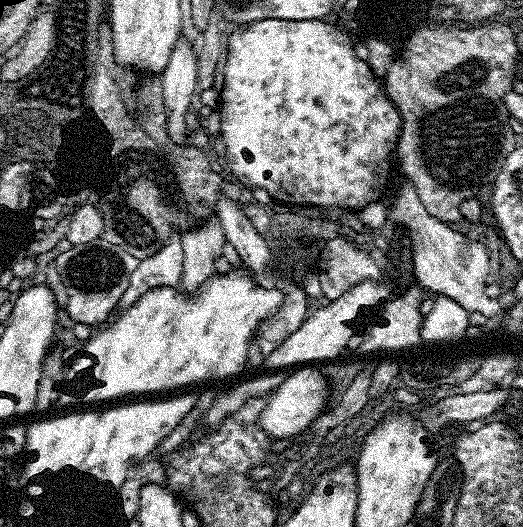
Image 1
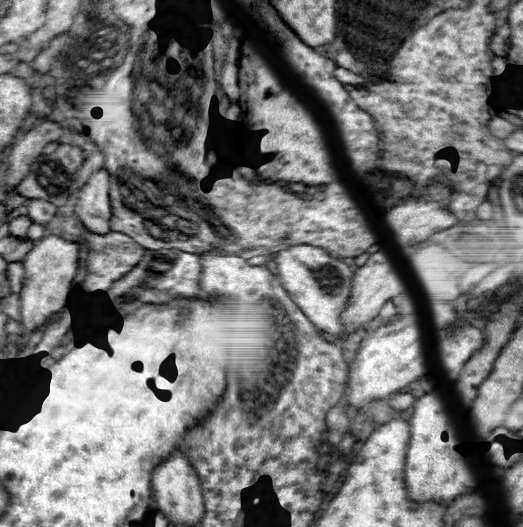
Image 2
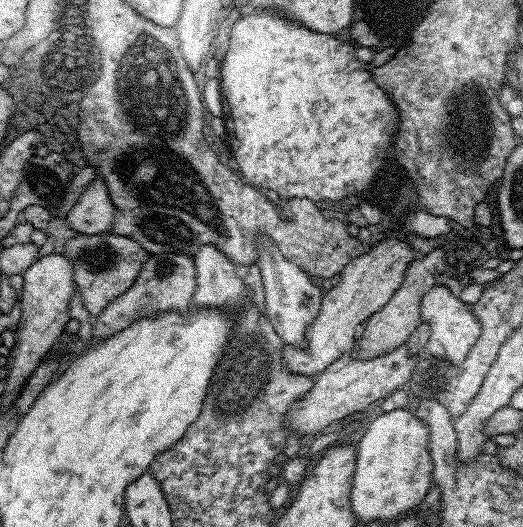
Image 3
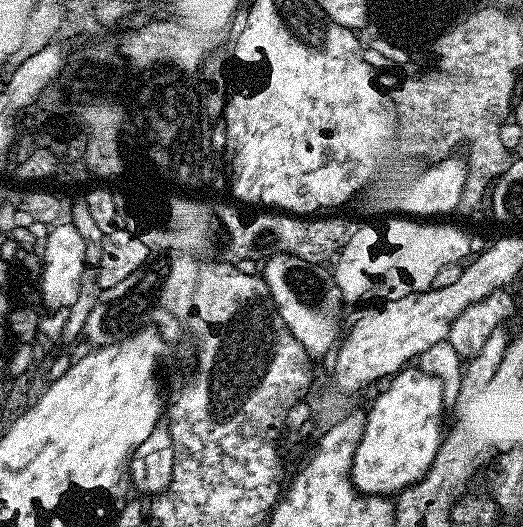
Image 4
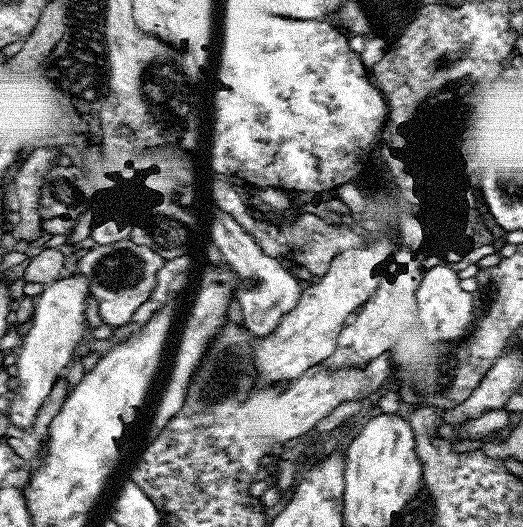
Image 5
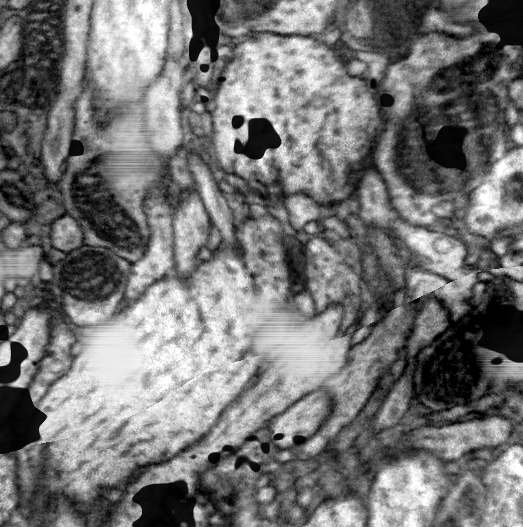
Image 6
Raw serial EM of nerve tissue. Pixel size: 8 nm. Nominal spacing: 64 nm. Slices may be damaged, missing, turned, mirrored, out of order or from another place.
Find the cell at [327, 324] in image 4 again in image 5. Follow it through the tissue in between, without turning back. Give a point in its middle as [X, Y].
[274, 290]

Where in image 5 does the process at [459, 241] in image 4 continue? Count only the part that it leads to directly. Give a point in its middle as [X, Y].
[384, 320]

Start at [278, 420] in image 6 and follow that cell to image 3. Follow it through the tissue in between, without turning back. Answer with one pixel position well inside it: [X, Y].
[346, 387]

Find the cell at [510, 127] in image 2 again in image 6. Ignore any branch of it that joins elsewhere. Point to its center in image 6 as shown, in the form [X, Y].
[520, 90]

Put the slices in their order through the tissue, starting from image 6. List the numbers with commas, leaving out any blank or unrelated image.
6, 1, 5, 3, 2, 4

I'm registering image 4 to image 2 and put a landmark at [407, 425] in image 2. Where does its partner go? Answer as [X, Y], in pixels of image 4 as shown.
[359, 427]

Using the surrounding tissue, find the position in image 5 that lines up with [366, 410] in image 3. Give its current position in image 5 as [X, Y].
[358, 406]

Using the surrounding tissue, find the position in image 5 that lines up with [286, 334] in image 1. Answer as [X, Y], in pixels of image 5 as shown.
[277, 317]

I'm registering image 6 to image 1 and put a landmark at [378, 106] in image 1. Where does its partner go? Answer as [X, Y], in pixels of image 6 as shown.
[369, 112]

